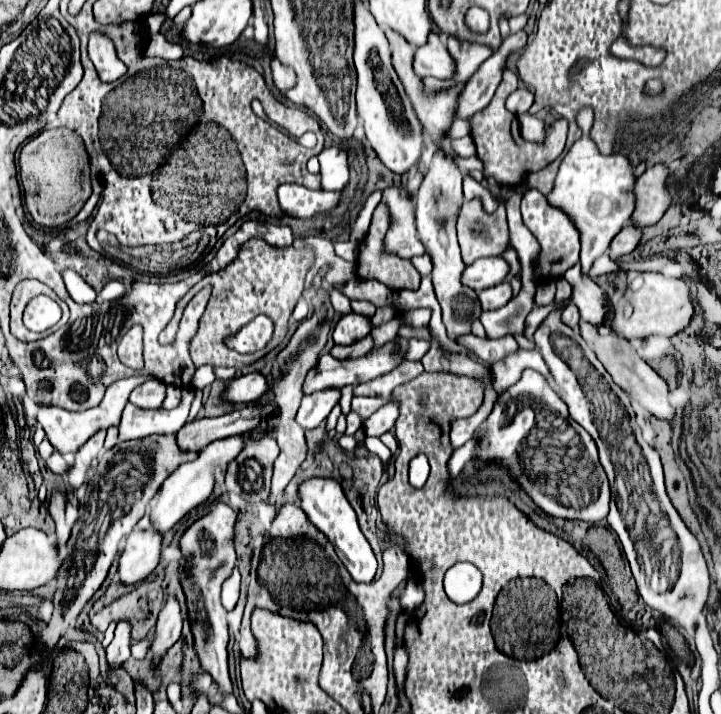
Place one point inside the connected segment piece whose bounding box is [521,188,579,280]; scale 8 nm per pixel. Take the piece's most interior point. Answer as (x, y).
(559, 238)

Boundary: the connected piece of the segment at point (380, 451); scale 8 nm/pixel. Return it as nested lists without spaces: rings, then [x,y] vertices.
[[[367,438],[367,440],[365,440],[365,446],[367,446],[367,450],[369,450],[371,454],[377,454],[377,456],[381,458],[383,466],[389,464],[391,452],[389,452],[389,448],[387,448],[383,442],[379,442],[379,438]]]

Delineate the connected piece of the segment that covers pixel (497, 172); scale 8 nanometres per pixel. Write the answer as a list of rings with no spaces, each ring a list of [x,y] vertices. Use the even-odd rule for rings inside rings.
[[[505,70],[503,72],[503,82],[499,84],[499,88],[497,88],[495,96],[491,98],[491,102],[479,114],[475,114],[471,118],[471,136],[473,136],[473,142],[477,146],[477,156],[485,164],[485,172],[483,174],[495,178],[499,184],[505,184],[505,186],[515,186],[529,172],[537,172],[537,170],[545,168],[549,162],[553,162],[563,152],[565,140],[567,140],[567,130],[569,130],[567,120],[559,118],[555,124],[551,124],[551,134],[547,136],[543,146],[525,142],[521,138],[521,134],[519,134],[517,116],[505,108],[507,96],[513,90],[517,90],[517,86],[519,86],[519,78],[511,70]]]

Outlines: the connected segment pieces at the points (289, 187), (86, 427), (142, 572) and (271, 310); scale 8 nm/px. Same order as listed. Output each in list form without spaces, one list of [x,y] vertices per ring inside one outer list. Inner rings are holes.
[[[283,184],[279,192],[279,204],[289,216],[315,216],[319,212],[333,210],[341,202],[341,190],[315,192],[299,184]]]
[[[133,376],[133,378],[125,378],[125,380],[119,380],[115,384],[111,384],[105,392],[105,398],[101,400],[99,406],[95,408],[89,408],[85,412],[67,412],[63,408],[55,408],[55,406],[41,406],[39,408],[39,414],[37,414],[37,420],[39,424],[43,426],[49,442],[61,452],[61,454],[67,454],[67,452],[77,452],[79,446],[83,446],[83,442],[87,442],[87,438],[91,438],[91,434],[95,434],[95,430],[109,430],[111,426],[119,426],[119,418],[121,418],[121,412],[129,400],[129,394],[135,386],[139,386],[141,382],[149,380],[151,376]]]
[[[133,530],[119,558],[119,578],[123,584],[145,580],[159,564],[163,552],[163,534],[157,530]]]
[[[247,240],[241,246],[241,252],[237,258],[242,258],[242,262],[232,262],[227,268],[210,274],[195,284],[187,296],[179,301],[173,320],[159,336],[159,342],[163,346],[173,344],[175,334],[179,330],[179,320],[181,320],[187,302],[205,285],[211,286],[211,296],[205,308],[205,314],[199,320],[199,332],[191,340],[191,358],[197,368],[205,366],[205,364],[209,364],[209,366],[241,366],[241,364],[249,366],[249,364],[257,362],[259,358],[263,358],[273,348],[277,348],[283,342],[283,338],[287,336],[287,320],[289,320],[297,300],[301,298],[305,274],[307,274],[309,266],[313,264],[313,252],[285,252],[285,250],[277,252],[275,248],[267,246],[263,240]],[[259,314],[269,316],[274,322],[273,340],[269,342],[269,346],[255,354],[239,354],[239,352],[231,350],[225,344],[225,340],[235,336],[235,332],[239,328],[243,328],[247,322],[251,322]]]

